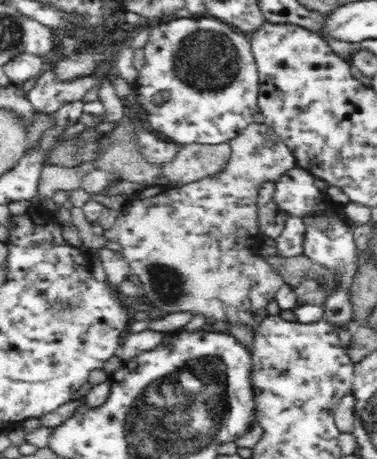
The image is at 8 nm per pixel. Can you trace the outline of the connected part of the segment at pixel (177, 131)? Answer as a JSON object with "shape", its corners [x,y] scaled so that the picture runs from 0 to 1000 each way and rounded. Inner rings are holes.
{"shape":[[[546,35],[528,41],[451,41],[446,50],[424,50],[424,54],[401,54],[398,72],[393,72],[393,89],[379,98],[385,137],[371,150],[361,172],[361,198],[369,205],[369,220],[379,237],[390,244],[382,259],[382,272],[390,281],[416,292],[419,298],[459,312],[499,316],[504,312],[528,312],[536,316],[578,316],[581,312],[607,309],[621,303],[650,277],[674,268],[674,248],[687,246],[687,159],[671,115],[666,113],[663,83],[650,74],[637,74],[615,57],[605,57],[584,48],[576,39],[552,41]]]}

